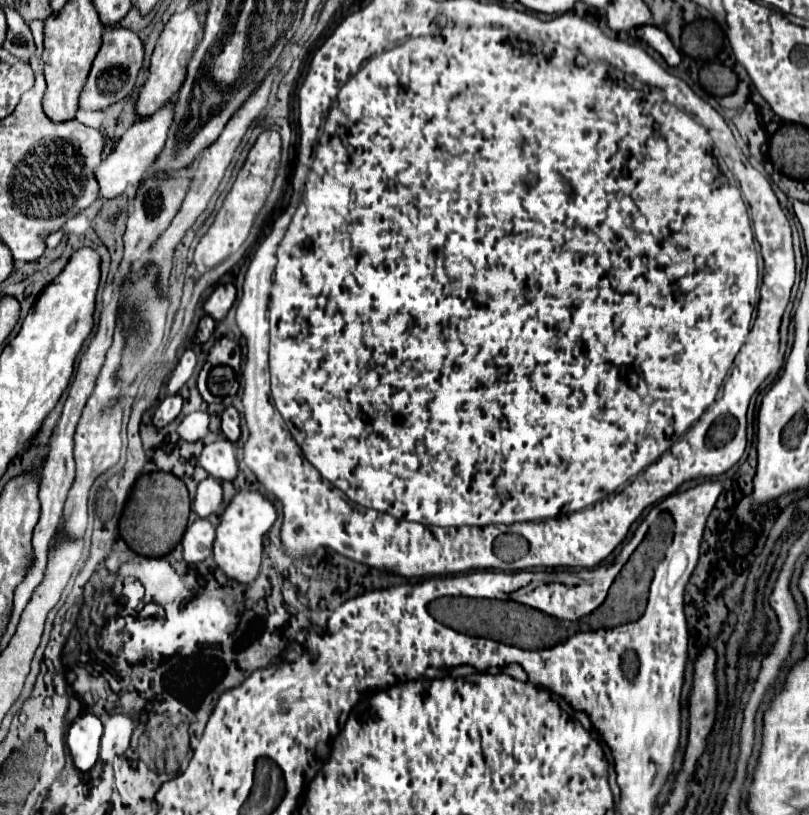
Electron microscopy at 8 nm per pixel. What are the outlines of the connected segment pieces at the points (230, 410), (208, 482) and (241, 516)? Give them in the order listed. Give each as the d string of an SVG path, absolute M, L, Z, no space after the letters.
M228 406L222 416L220 416L220 428L224 432L224 436L230 442L236 442L240 438L240 418L238 418L238 410L234 406Z
M206 478L198 484L194 496L194 512L200 518L208 518L222 504L222 486L216 478Z
M240 490L232 496L216 528L216 540L214 540L214 560L228 578L238 580L242 584L250 584L256 580L260 570L260 560L262 560L264 536L268 534L276 518L278 518L276 506L260 492Z

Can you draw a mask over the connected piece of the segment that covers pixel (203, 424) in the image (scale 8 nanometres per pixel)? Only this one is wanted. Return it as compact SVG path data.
M192 412L182 418L178 424L178 436L186 442L196 442L202 440L208 434L208 414L204 412Z

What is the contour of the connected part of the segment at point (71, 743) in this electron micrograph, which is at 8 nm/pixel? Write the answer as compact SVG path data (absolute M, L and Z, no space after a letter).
M84 714L76 718L66 734L66 744L74 766L80 772L88 772L96 760L102 738L102 722L94 714Z

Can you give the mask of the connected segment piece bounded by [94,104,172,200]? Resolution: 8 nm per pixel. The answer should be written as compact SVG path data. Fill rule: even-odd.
M172 104L158 110L154 116L150 116L146 120L136 120L134 126L122 134L122 138L114 146L114 152L106 160L102 160L102 164L96 168L94 178L98 182L100 198L104 198L104 200L116 198L116 196L124 194L126 190L132 190L140 184L144 172L152 166L152 162L164 148L170 124L172 124Z

